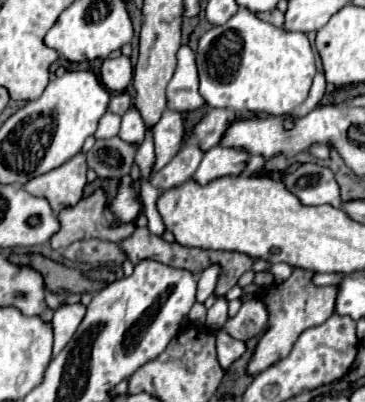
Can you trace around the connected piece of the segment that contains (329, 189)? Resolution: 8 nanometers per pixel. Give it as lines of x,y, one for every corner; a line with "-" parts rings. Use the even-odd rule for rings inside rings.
305,163
297,171
285,175
283,181
305,205
343,205
339,183
335,183
335,175
331,175
329,167

